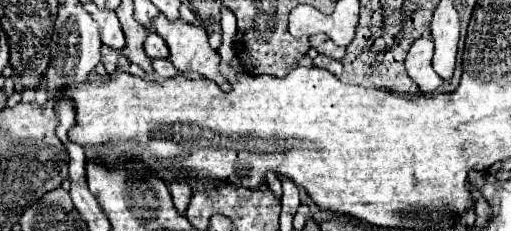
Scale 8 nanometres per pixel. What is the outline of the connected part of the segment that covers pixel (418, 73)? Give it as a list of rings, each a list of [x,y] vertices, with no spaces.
[[[425,36],[417,38],[407,54],[405,66],[407,66],[409,76],[417,82],[417,86],[423,94],[435,92],[443,84],[439,74],[433,70],[431,60],[433,60],[433,40],[425,38]]]

